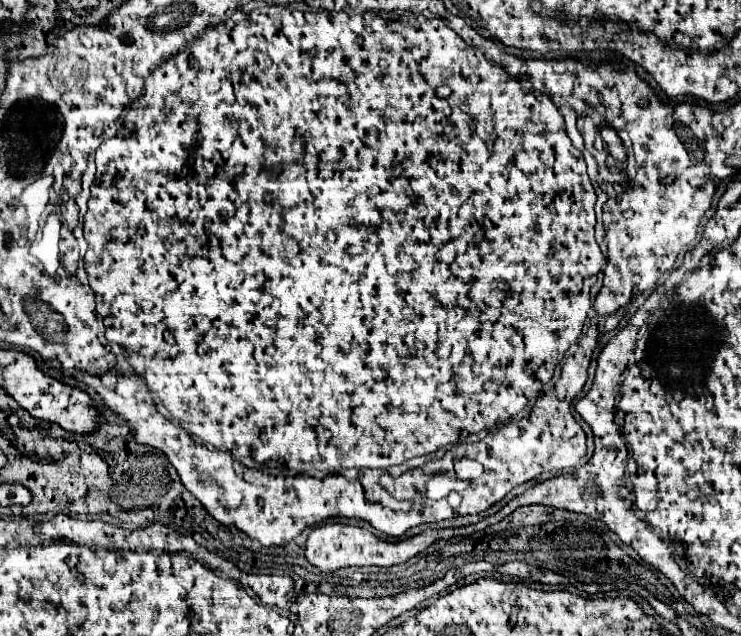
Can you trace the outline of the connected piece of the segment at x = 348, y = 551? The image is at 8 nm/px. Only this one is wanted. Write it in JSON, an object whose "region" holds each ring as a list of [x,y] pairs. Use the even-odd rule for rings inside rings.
{"region":[[[322,524],[312,530],[312,534],[306,540],[306,560],[316,566],[320,572],[334,572],[348,566],[394,566],[400,562],[410,560],[412,556],[424,552],[432,546],[432,542],[446,538],[452,528],[430,529],[420,532],[418,536],[412,536],[408,540],[400,542],[388,542],[378,536],[374,536],[370,530],[358,528],[358,526],[344,526],[344,524]]]}

